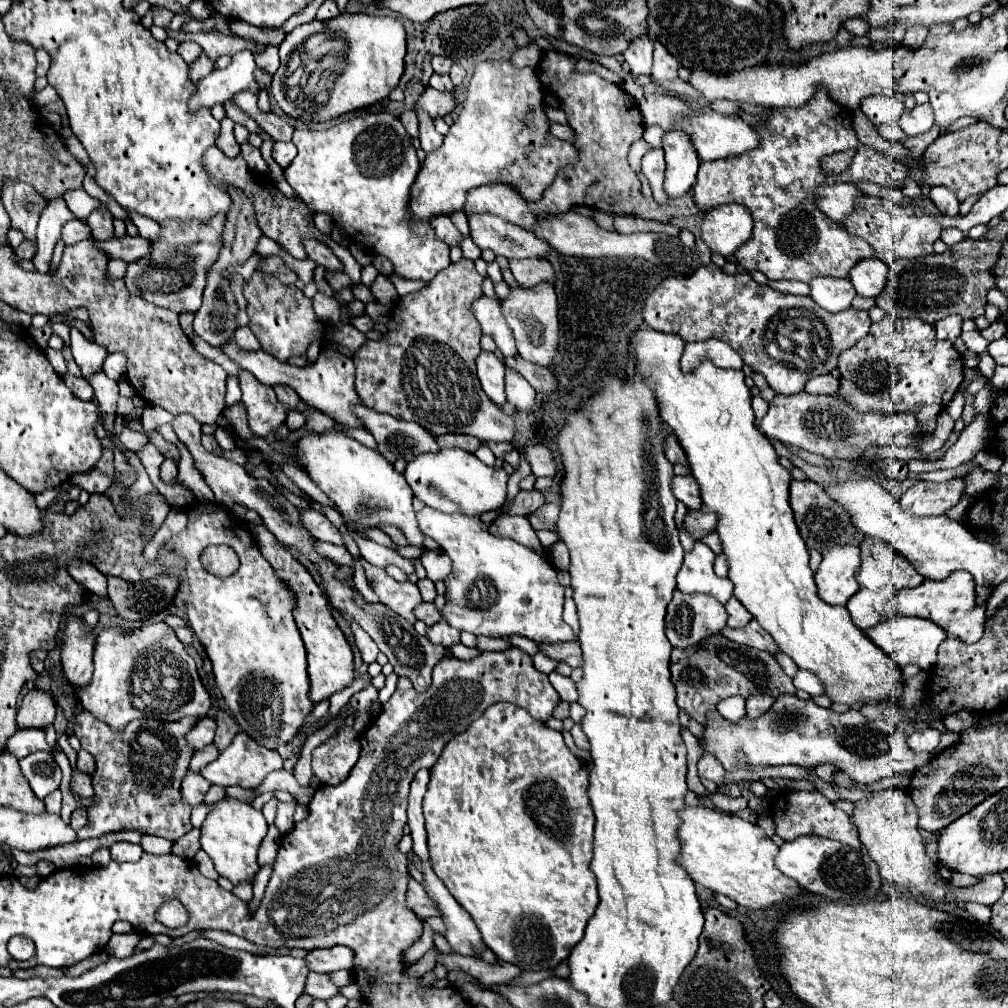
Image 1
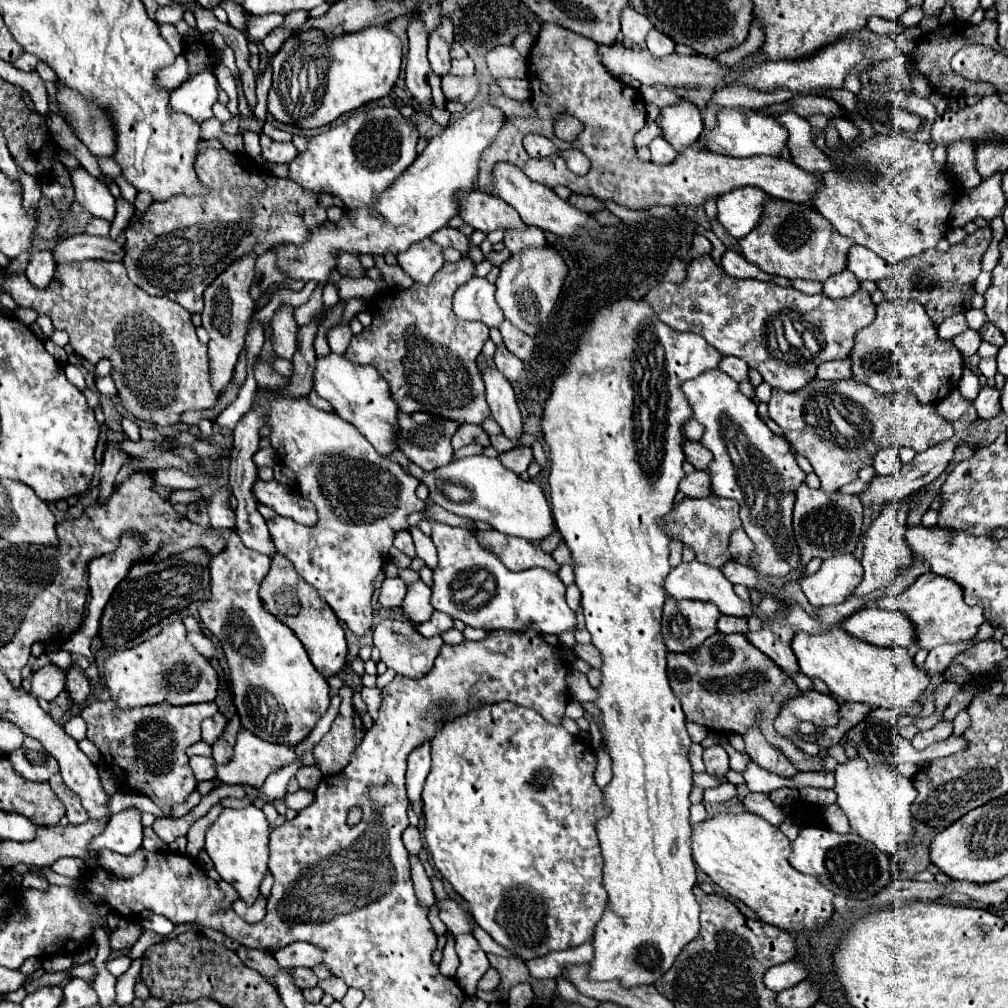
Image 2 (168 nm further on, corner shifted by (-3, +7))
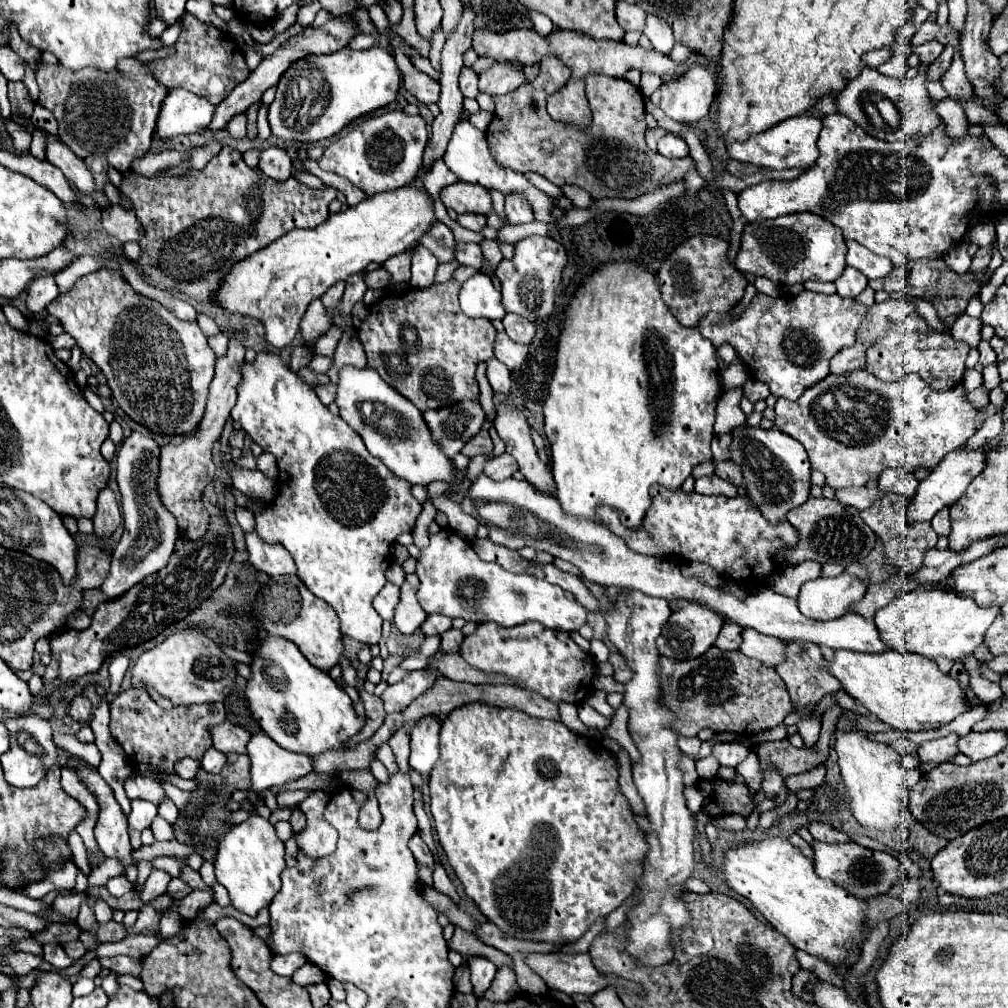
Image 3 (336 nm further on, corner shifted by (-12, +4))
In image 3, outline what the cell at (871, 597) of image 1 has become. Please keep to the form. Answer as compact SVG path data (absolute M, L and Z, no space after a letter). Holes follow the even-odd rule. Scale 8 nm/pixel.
M965 446L949 452L949 456L945 456L945 460L941 460L941 464L919 484L917 496L911 500L911 506L907 510L907 520L915 522L915 520L931 520L941 508L953 504L967 488L967 484L971 484L971 480L983 472L985 468L985 450L977 448L977 450L969 450Z

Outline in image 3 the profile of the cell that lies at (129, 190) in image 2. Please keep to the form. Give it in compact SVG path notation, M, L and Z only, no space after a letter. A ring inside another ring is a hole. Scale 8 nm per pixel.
M135 58L117 62L113 72L101 72L97 68L69 70L61 64L45 64L43 60L35 70L39 92L39 104L53 112L59 124L59 138L79 158L91 154L103 154L113 168L127 172L135 158L149 152L155 132L157 112L167 90L153 80L147 66Z

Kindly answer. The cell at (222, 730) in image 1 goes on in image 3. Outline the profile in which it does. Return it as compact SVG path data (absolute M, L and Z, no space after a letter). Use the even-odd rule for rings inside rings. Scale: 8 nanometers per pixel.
M235 756L235 762L229 762L225 772L221 774L207 774L199 768L197 776L197 788L191 792L191 800L185 806L185 810L179 812L177 822L173 824L175 840L187 846L203 848L207 844L219 846L219 840L231 830L231 826L225 826L231 818L231 810L227 808L227 802L231 800L231 794L235 790L251 790L251 776L249 776L249 756Z

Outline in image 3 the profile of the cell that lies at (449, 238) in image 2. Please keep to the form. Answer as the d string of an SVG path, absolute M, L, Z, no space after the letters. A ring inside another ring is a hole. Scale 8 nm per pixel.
M457 244L455 260L461 266L471 266L475 270L481 270L481 266L483 266L483 254L477 244Z

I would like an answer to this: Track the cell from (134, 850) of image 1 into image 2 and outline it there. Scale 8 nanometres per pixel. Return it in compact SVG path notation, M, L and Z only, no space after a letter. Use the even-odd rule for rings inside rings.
M126 809L112 815L108 829L96 837L94 849L112 849L122 855L132 855L142 845L142 823L138 809Z

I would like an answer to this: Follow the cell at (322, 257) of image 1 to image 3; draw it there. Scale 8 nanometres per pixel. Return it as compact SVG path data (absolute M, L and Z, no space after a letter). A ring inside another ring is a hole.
M377 268L377 270L365 274L365 282L367 282L369 288L379 288L379 290L383 290L385 286L389 286L391 274L389 274L385 268Z

